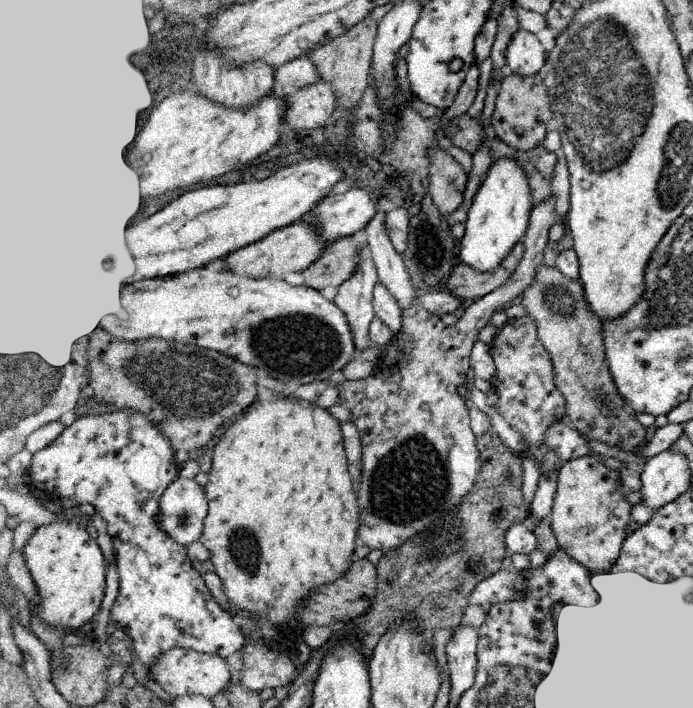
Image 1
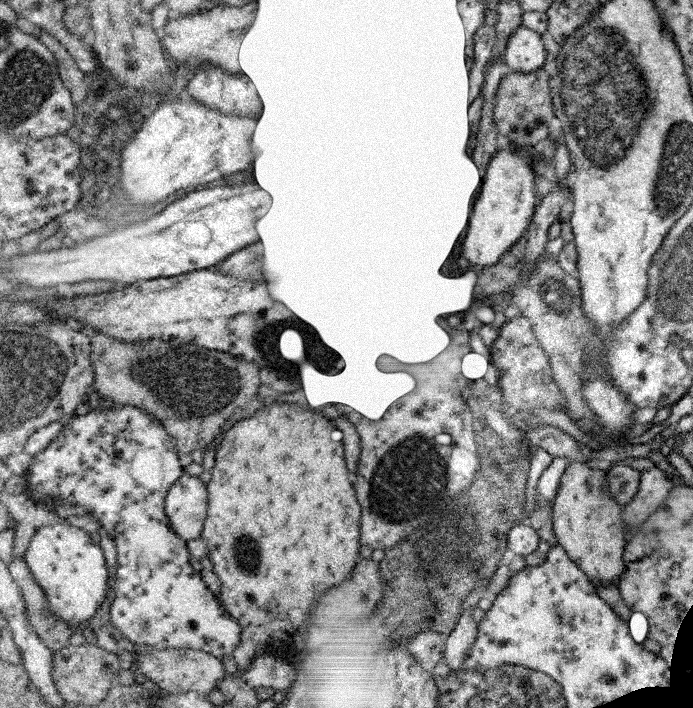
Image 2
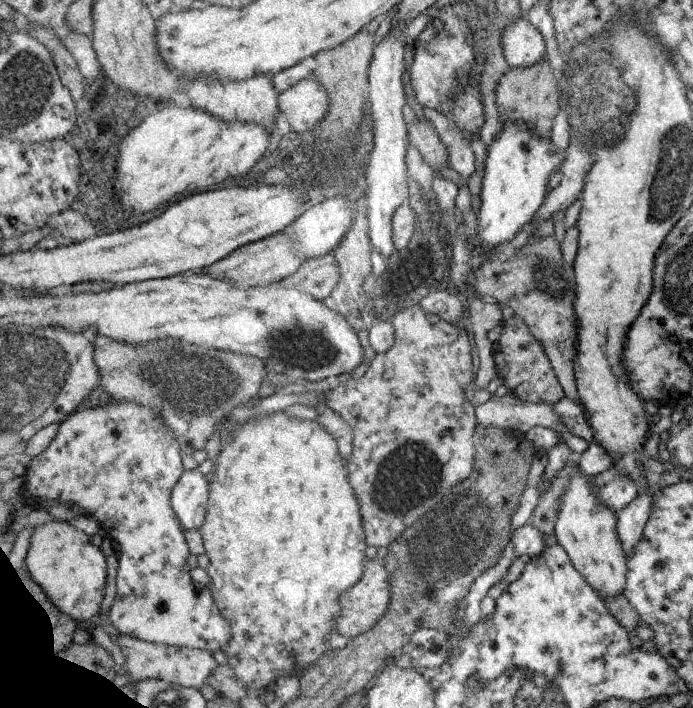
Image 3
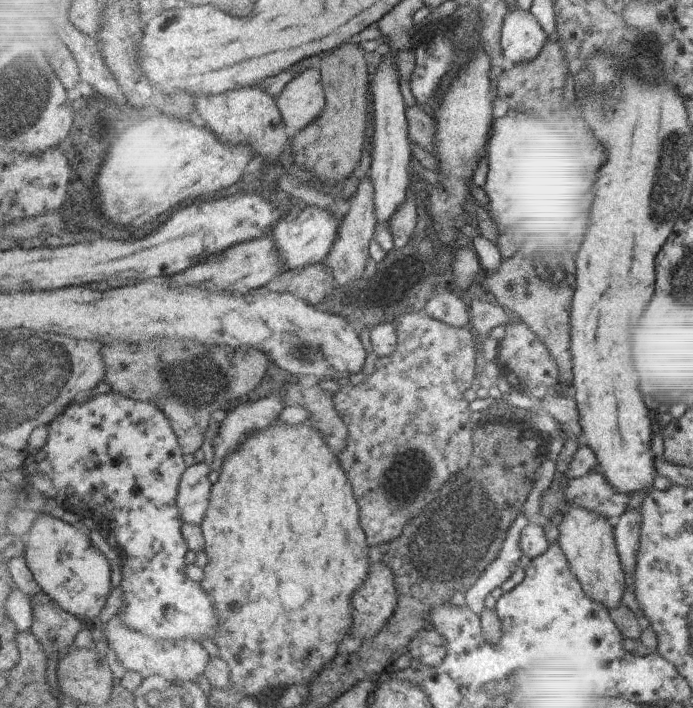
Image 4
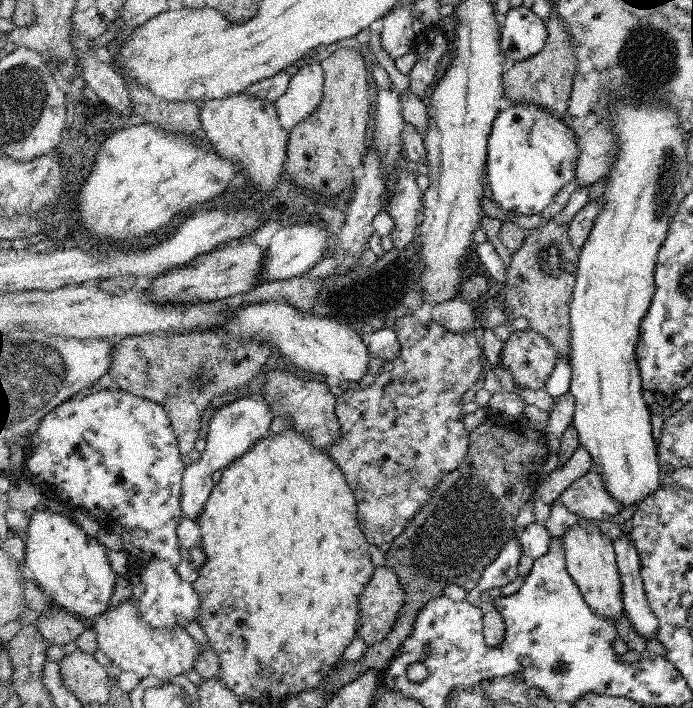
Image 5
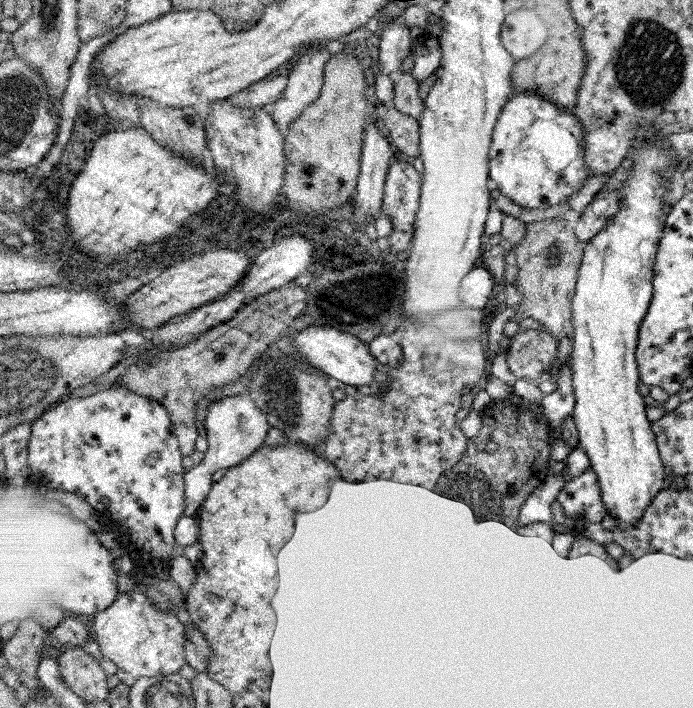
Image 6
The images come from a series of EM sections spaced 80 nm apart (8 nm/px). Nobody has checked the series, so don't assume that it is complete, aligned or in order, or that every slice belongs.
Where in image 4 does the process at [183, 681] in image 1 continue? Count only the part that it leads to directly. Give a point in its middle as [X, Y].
[186, 660]

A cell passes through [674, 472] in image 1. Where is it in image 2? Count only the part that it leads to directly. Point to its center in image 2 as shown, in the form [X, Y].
[655, 487]

